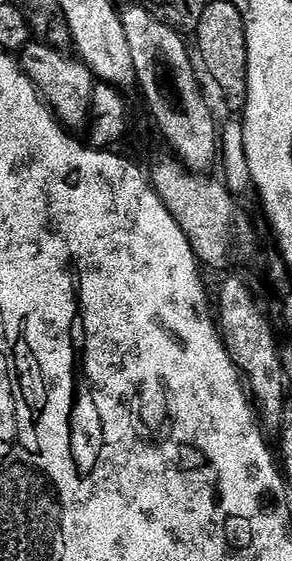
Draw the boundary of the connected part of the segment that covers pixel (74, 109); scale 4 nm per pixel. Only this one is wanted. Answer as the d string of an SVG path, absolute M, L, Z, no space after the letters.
M32 42L24 46L17 59L19 67L31 79L35 89L43 97L43 103L51 109L55 119L68 130L86 129L91 118L91 103L97 81L91 68L84 64L78 55L66 56L67 54L50 43Z

